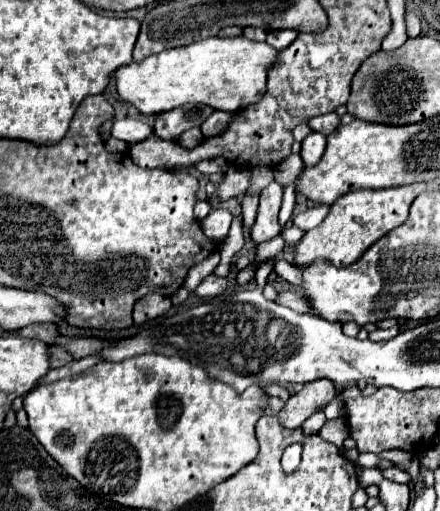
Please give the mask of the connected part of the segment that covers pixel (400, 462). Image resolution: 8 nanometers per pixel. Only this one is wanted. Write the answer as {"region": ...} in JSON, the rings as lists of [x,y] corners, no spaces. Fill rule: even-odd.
{"region":[[[383,451],[383,453],[379,453],[379,457],[381,459],[389,459],[395,467],[407,471],[413,479],[417,479],[419,463],[417,463],[417,459],[411,457],[411,453],[405,453],[405,451]]]}

